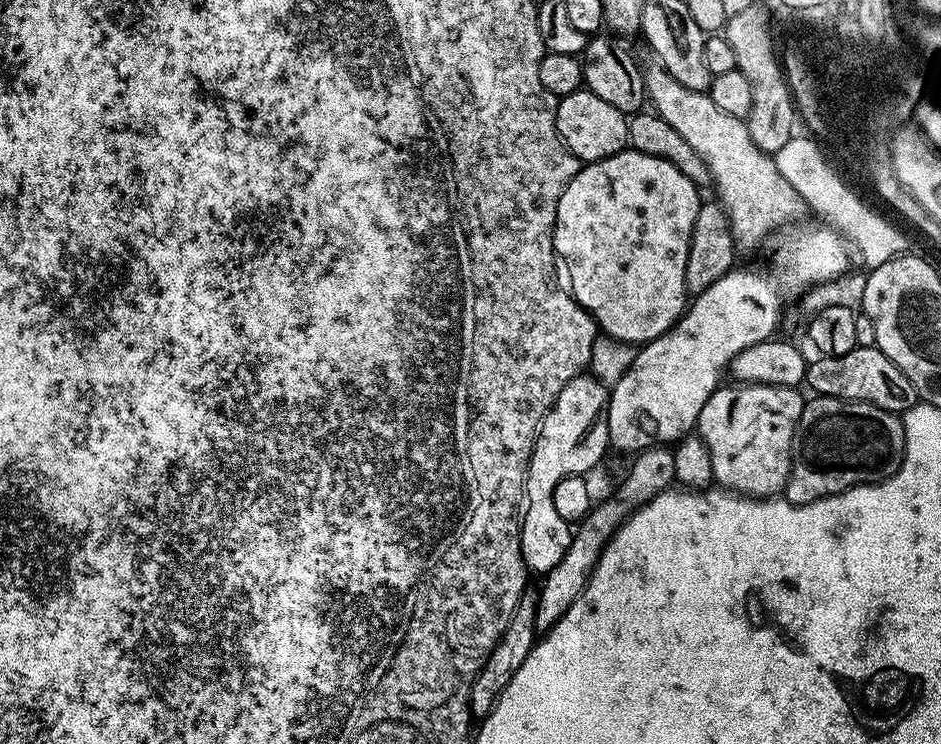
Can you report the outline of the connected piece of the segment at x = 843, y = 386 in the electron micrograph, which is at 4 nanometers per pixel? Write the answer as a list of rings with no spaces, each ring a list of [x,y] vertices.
[[[878,347],[855,348],[850,354],[841,356],[820,356],[806,368],[806,384],[818,396],[833,396],[839,400],[857,400],[863,404],[873,404],[887,412],[903,414],[913,408],[918,397],[910,378],[882,354]]]

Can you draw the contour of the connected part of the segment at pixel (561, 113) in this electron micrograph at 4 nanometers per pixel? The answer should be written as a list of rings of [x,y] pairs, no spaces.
[[[579,90],[559,97],[556,106],[556,129],[560,135],[560,141],[562,141],[581,162],[610,158],[614,154],[625,151],[630,144],[629,117],[623,112],[614,110],[614,106],[610,106],[610,102],[605,102],[603,98],[598,98],[598,94],[587,90]]]

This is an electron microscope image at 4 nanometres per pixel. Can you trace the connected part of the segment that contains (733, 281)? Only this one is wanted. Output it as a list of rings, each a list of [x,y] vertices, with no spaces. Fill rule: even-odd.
[[[804,223],[785,226],[767,241],[768,269],[765,272],[747,272],[740,267],[727,272],[685,307],[683,316],[671,330],[643,345],[633,355],[631,364],[619,373],[620,381],[618,376],[611,385],[608,397],[608,442],[615,451],[617,448],[620,452],[635,454],[659,444],[672,446],[689,435],[696,427],[698,414],[702,414],[702,406],[706,406],[706,398],[721,387],[720,375],[729,371],[733,358],[742,354],[742,350],[777,335],[784,303],[815,284],[828,284],[838,279],[847,270],[850,248],[844,236],[829,226],[819,228],[816,224]]]

